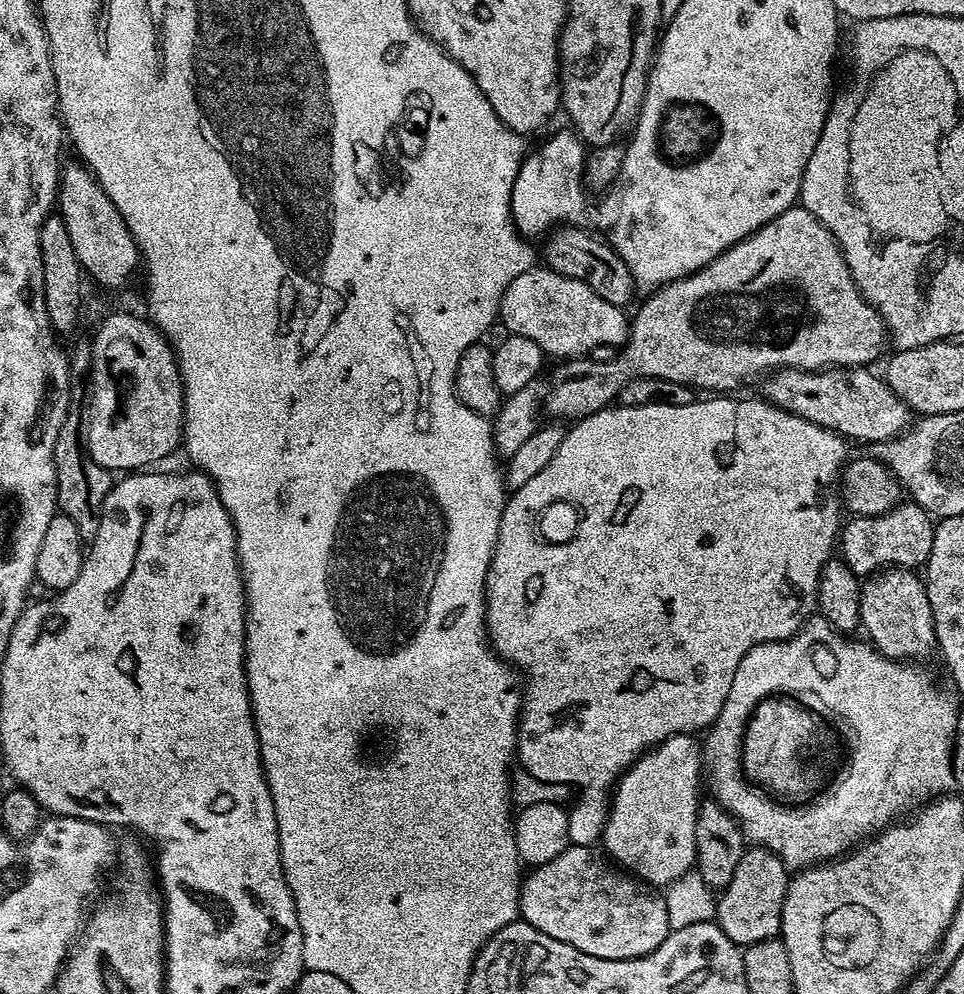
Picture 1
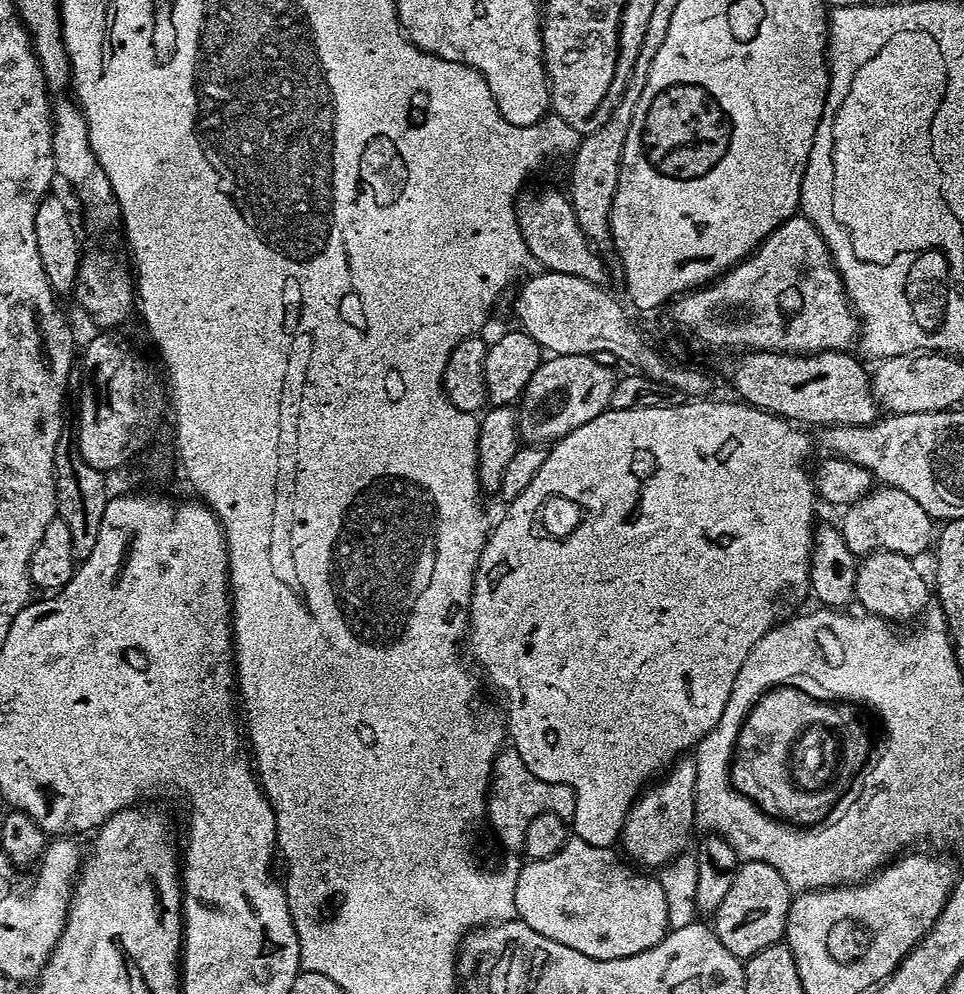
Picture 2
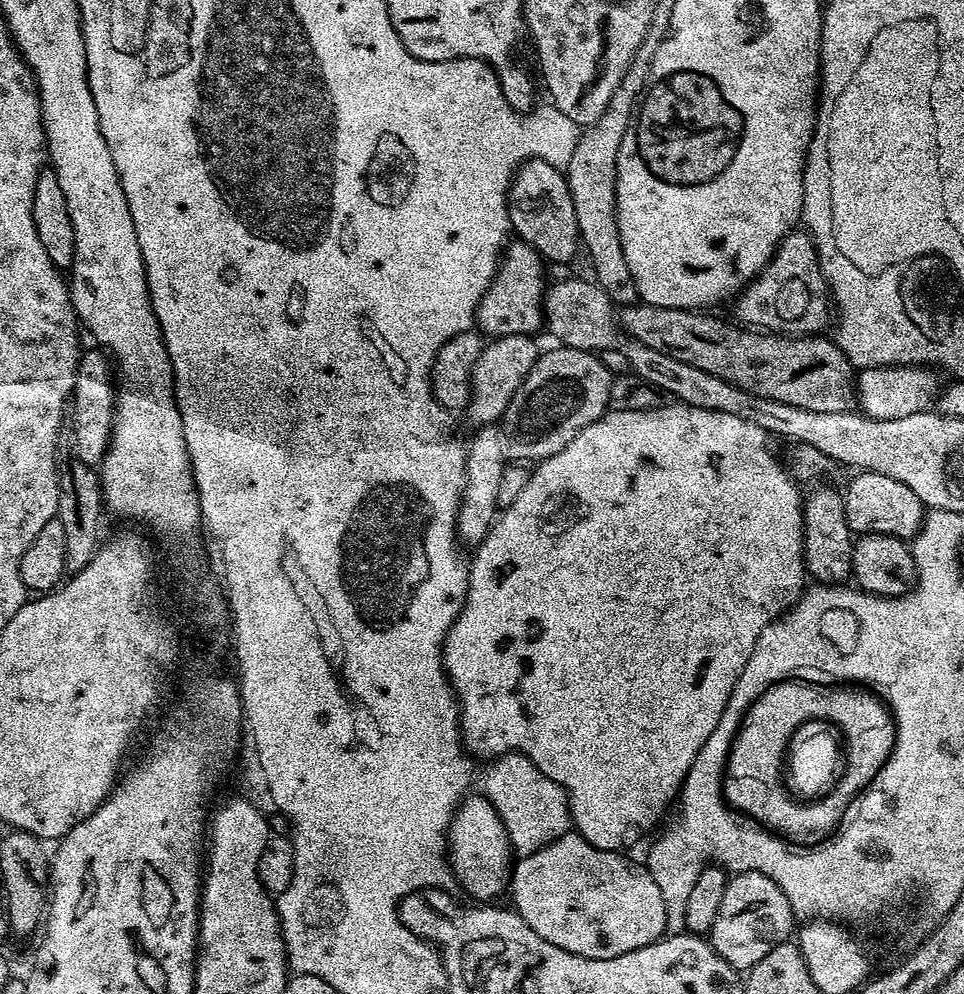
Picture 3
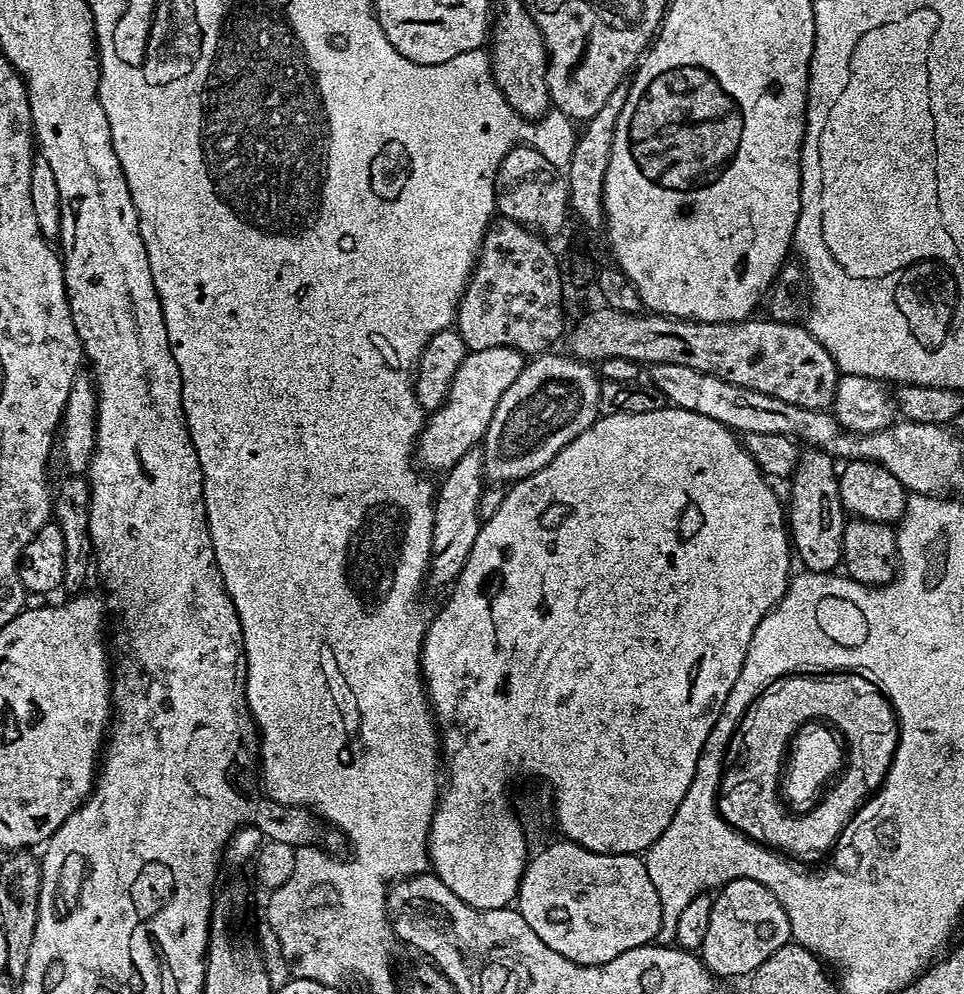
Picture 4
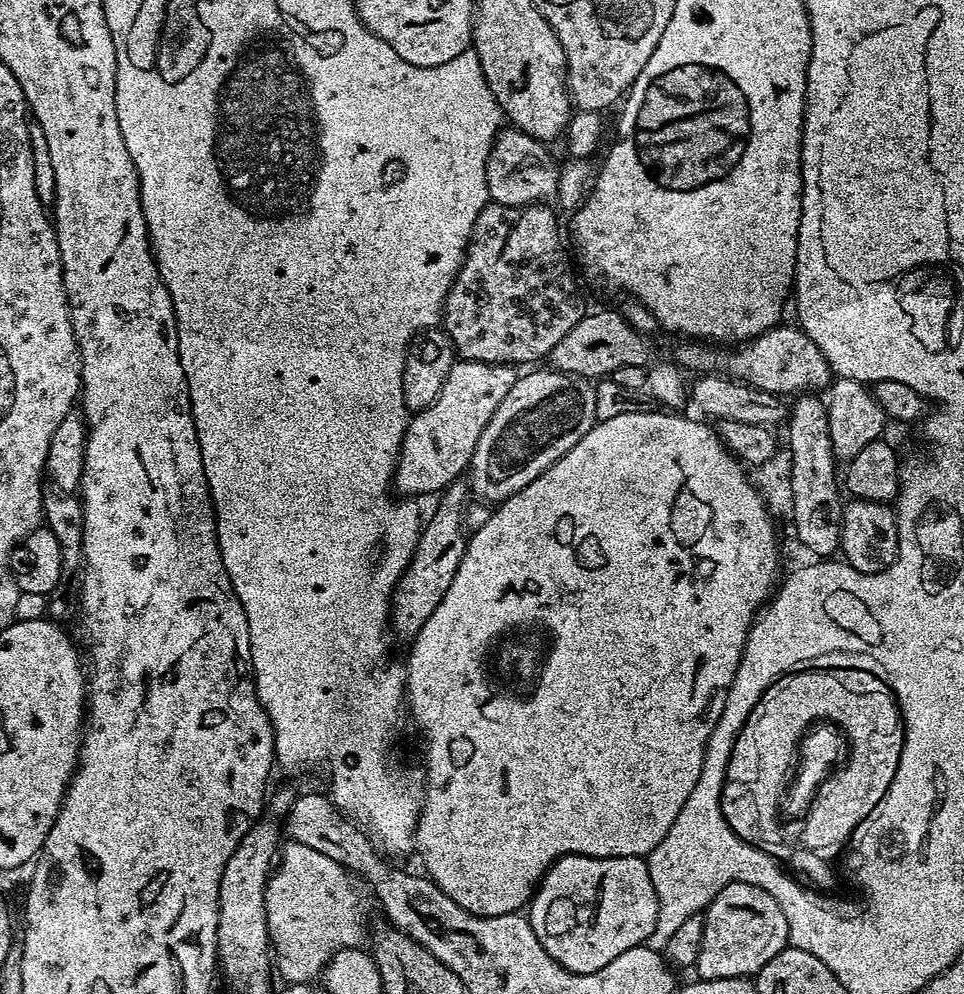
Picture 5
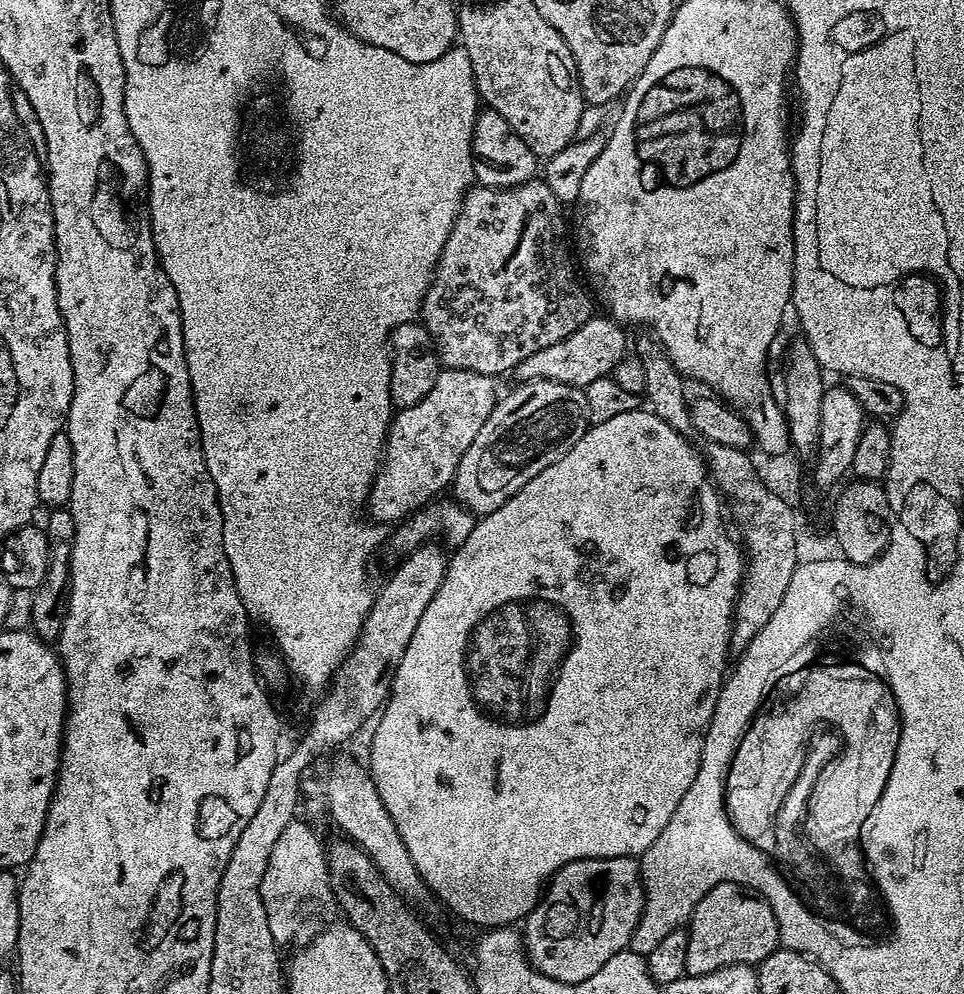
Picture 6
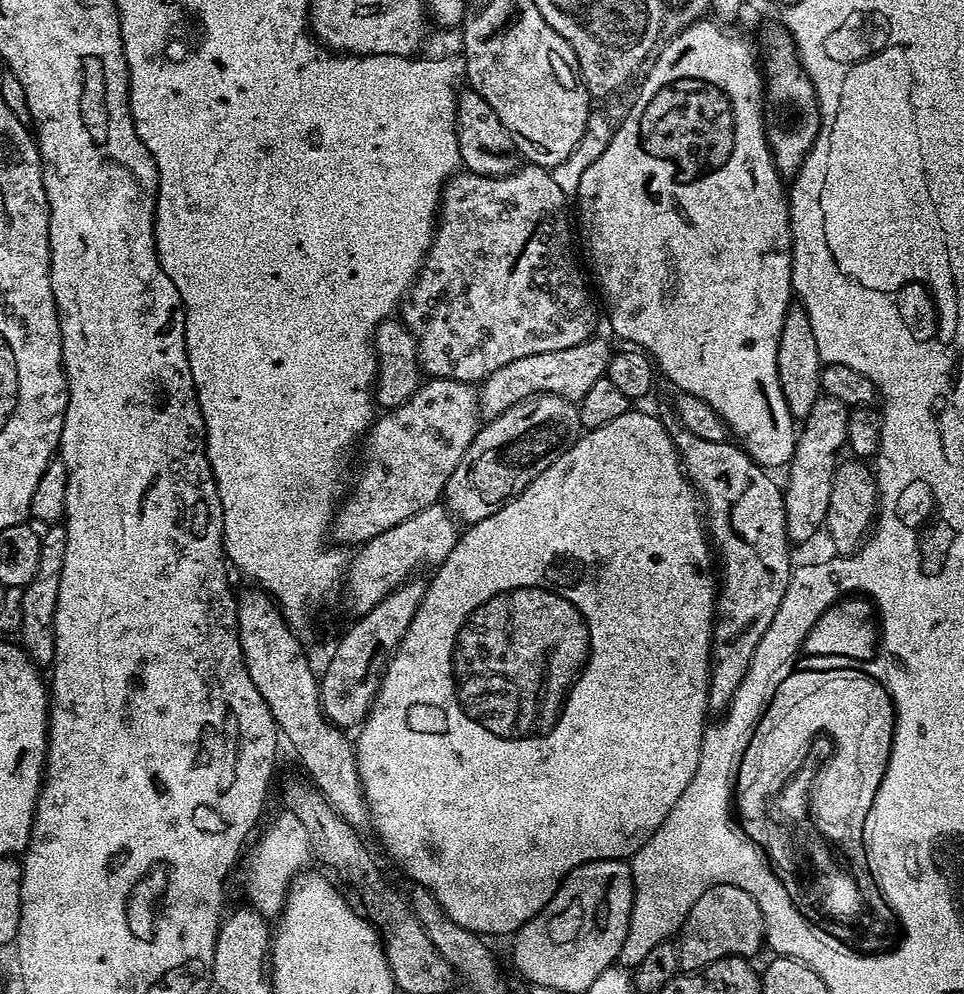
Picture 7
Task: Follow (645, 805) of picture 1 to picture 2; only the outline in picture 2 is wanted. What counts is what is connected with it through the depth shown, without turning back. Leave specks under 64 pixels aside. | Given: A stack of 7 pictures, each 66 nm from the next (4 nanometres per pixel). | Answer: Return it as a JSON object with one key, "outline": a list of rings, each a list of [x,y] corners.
{"outline":[[[688,754],[681,755],[655,781],[655,784],[656,788],[645,787],[636,797],[632,809],[629,810],[624,820],[624,828],[620,832],[619,839],[619,843],[624,844],[623,851],[625,853],[628,851],[637,865],[645,864],[645,866],[640,866],[648,870],[659,869],[685,851],[684,843],[687,842],[688,835],[691,834],[696,824],[695,759]]]}

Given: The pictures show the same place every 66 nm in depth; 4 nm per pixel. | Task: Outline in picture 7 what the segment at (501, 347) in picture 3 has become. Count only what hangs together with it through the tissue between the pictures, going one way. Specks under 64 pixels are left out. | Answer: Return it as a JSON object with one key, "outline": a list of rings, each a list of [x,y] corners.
{"outline":[[[435,378],[425,379],[420,389],[406,402],[402,402],[402,406],[387,409],[380,415],[375,417],[372,427],[362,440],[364,465],[360,468],[356,489],[347,493],[346,499],[337,507],[332,522],[330,536],[340,546],[363,546],[370,538],[382,534],[382,530],[390,530],[390,526],[398,526],[398,522],[406,522],[406,518],[437,503],[443,497],[450,474],[454,474],[454,466],[462,462],[462,454],[466,454],[472,445],[482,420],[478,392],[473,385],[464,384],[460,380]]]}

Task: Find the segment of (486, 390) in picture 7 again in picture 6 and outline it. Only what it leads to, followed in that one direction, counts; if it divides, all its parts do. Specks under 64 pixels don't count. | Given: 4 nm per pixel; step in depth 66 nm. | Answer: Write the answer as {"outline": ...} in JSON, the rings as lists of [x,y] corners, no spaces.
{"outline":[[[604,314],[593,315],[574,334],[562,338],[562,342],[554,342],[554,346],[546,346],[546,350],[538,350],[538,354],[530,354],[530,358],[522,358],[520,365],[514,369],[517,381],[553,380],[566,386],[587,388],[590,382],[609,375],[612,368],[618,366],[630,348],[630,340],[624,337],[625,329],[615,320]]]}

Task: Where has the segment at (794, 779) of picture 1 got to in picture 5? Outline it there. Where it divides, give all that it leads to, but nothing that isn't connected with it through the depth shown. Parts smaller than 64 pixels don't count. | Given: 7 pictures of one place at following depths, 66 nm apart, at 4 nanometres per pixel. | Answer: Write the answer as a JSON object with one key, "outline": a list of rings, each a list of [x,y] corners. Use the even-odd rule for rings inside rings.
{"outline":[[[807,661],[806,666],[787,669],[765,692],[761,692],[760,701],[736,735],[736,753],[732,755],[732,768],[728,768],[728,788],[724,788],[724,812],[728,812],[728,820],[732,820],[732,828],[736,828],[740,836],[748,836],[748,840],[777,841],[778,808],[772,805],[768,795],[772,792],[772,784],[786,785],[784,773],[794,755],[794,742],[815,716],[833,717],[847,727],[856,764],[852,764],[848,772],[839,767],[836,769],[840,776],[852,776],[852,780],[848,780],[852,796],[848,796],[848,788],[844,788],[844,792],[840,792],[840,804],[827,804],[822,811],[812,810],[812,820],[802,820],[799,825],[799,835],[811,843],[813,850],[829,856],[830,848],[843,847],[852,836],[858,821],[848,808],[860,808],[860,800],[856,800],[856,788],[860,788],[856,776],[864,776],[864,784],[868,784],[868,776],[872,776],[872,780],[880,780],[880,788],[889,789],[904,745],[904,718],[896,695],[880,672],[866,666],[852,668],[852,664]],[[752,788],[760,788],[764,797],[759,800],[752,796]]]}

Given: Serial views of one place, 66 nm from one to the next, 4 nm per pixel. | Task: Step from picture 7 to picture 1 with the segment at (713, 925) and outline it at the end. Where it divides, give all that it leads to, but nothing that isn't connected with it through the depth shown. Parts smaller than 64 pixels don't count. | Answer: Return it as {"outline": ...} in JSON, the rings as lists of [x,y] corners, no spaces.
{"outline":[[[749,847],[742,862],[738,862],[738,870],[734,870],[734,878],[730,878],[728,885],[719,893],[720,901],[716,904],[714,920],[726,938],[730,938],[737,946],[747,946],[779,937],[782,906],[789,879],[789,869],[770,849]]]}

